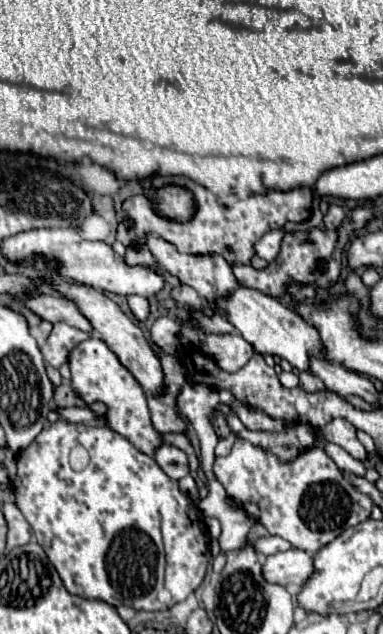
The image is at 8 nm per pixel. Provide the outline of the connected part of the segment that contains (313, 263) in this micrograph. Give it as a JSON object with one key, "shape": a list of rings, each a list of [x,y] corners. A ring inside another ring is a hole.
{"shape":[[[353,212],[347,214],[343,226],[337,232],[321,232],[317,228],[309,232],[293,232],[285,234],[279,256],[269,262],[267,268],[255,270],[251,266],[233,266],[233,274],[243,288],[255,288],[271,298],[297,298],[299,284],[315,286],[315,288],[329,288],[329,284],[337,284],[343,270],[343,246],[347,244],[351,232],[357,228]]]}

